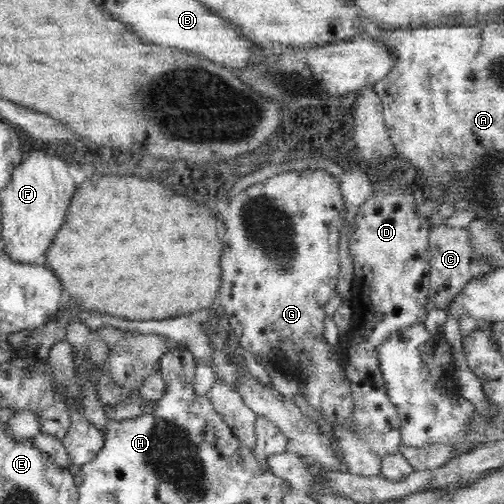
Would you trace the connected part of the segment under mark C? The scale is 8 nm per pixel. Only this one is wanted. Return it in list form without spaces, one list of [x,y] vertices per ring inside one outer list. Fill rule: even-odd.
[[[442,224],[431,228],[429,237],[429,278],[431,282],[426,298],[426,314],[434,308],[444,309],[456,294],[460,294],[460,290],[471,279],[485,276],[495,270],[493,266],[487,266],[474,255],[470,238],[465,228],[450,228]]]

